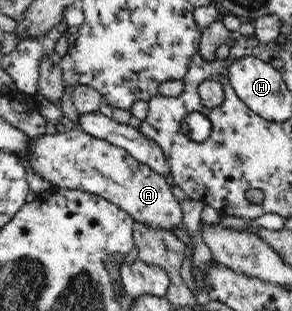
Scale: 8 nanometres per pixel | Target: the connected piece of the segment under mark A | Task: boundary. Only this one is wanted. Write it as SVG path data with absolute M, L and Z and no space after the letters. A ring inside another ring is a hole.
M68 129L63 133L45 133L30 138L28 153L29 163L26 167L35 170L35 173L54 186L102 197L126 211L134 221L144 223L151 229L173 232L175 227L184 227L181 204L173 196L165 178L147 165L142 165L128 151L108 141L93 137L82 129Z

